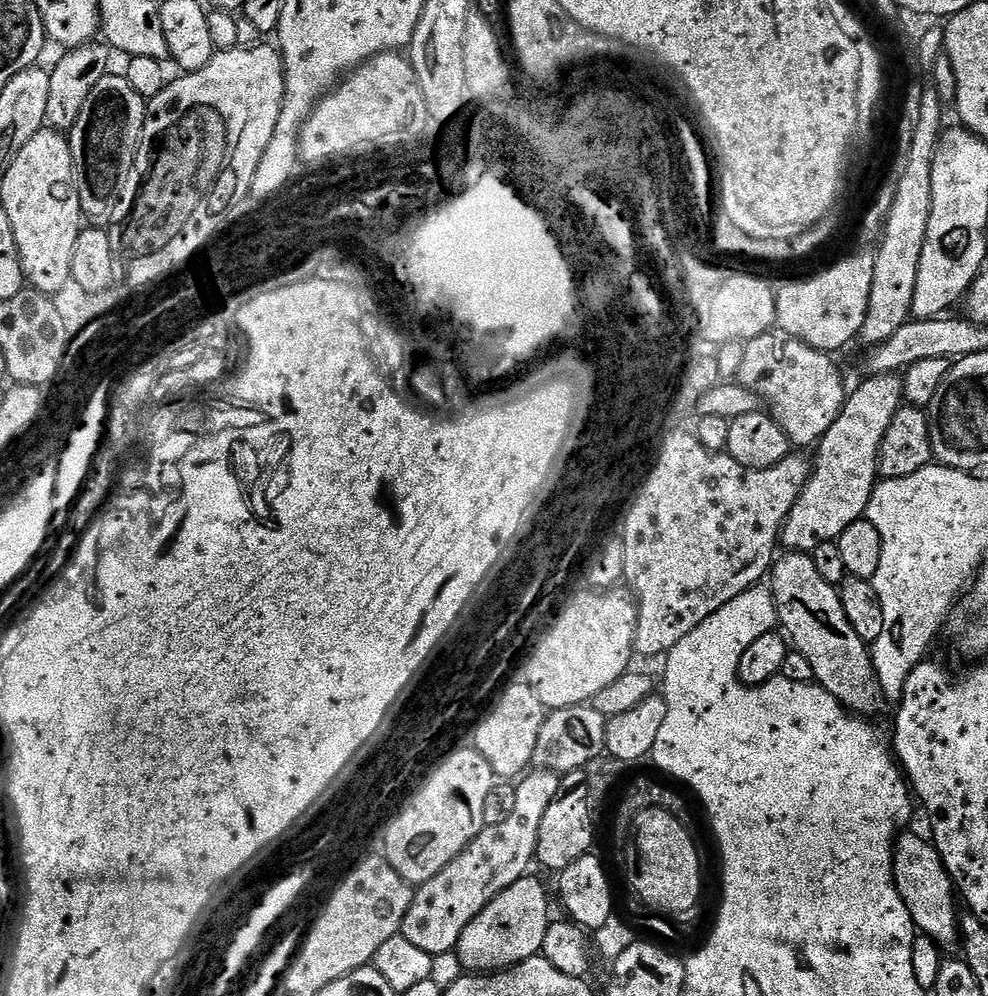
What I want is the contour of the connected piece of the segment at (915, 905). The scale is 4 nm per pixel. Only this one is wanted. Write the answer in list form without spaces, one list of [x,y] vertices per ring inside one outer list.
[[[905,831],[897,839],[896,851],[892,853],[892,873],[898,894],[910,910],[910,918],[917,929],[928,936],[942,950],[961,943],[960,916],[956,912],[958,893],[948,876],[946,866],[931,839],[923,840],[914,833]]]

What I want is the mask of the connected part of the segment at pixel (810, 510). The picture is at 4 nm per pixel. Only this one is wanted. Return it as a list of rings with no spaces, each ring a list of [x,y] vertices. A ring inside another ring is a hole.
[[[872,374],[867,378],[847,393],[837,421],[819,440],[812,475],[784,520],[782,544],[789,553],[810,554],[818,546],[839,541],[846,526],[867,513],[870,494],[878,483],[876,467],[882,438],[886,438],[894,414],[905,403],[904,382],[899,375]]]

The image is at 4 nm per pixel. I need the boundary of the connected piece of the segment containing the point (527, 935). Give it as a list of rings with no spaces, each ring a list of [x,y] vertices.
[[[535,875],[523,876],[514,886],[502,890],[494,902],[490,902],[462,930],[462,938],[455,946],[456,957],[468,974],[491,974],[503,972],[515,964],[521,964],[542,953],[542,938],[546,938],[546,930],[550,923],[548,917],[548,894],[544,884],[535,880]]]

